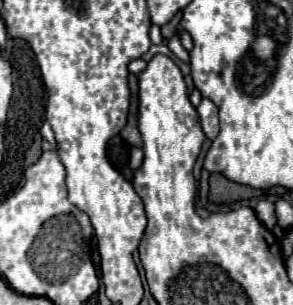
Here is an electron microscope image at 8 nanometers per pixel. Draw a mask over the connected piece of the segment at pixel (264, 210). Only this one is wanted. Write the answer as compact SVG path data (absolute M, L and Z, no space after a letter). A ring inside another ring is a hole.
M262 199L258 201L258 205L254 207L254 213L258 217L258 221L266 227L266 229L272 229L276 225L276 213L274 213L274 203Z

